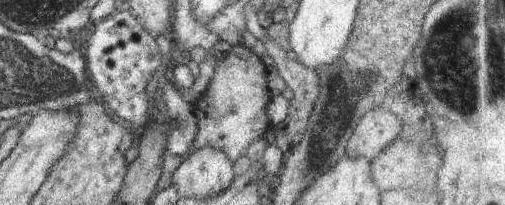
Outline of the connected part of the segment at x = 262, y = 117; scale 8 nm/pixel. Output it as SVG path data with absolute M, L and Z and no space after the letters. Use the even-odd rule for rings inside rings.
M235 45L215 67L213 77L201 97L192 103L192 112L197 120L195 151L213 147L225 152L234 164L247 155L250 145L263 137L271 128L266 114L271 98L267 88L266 65L245 45Z

